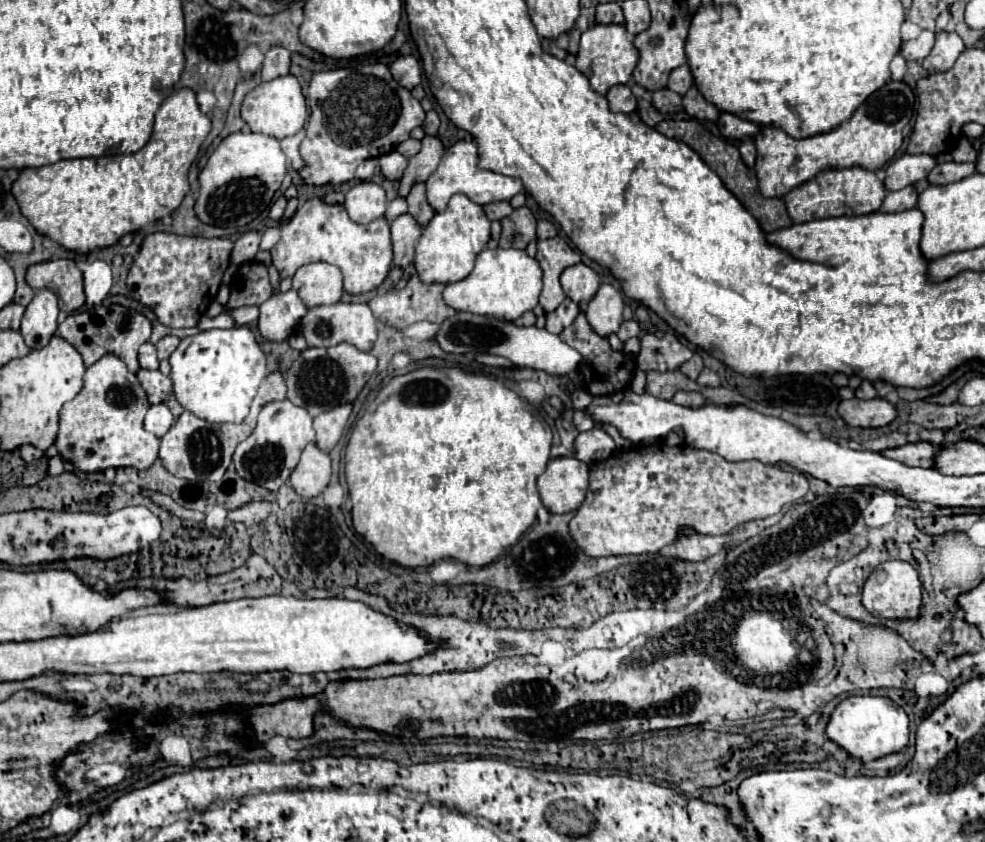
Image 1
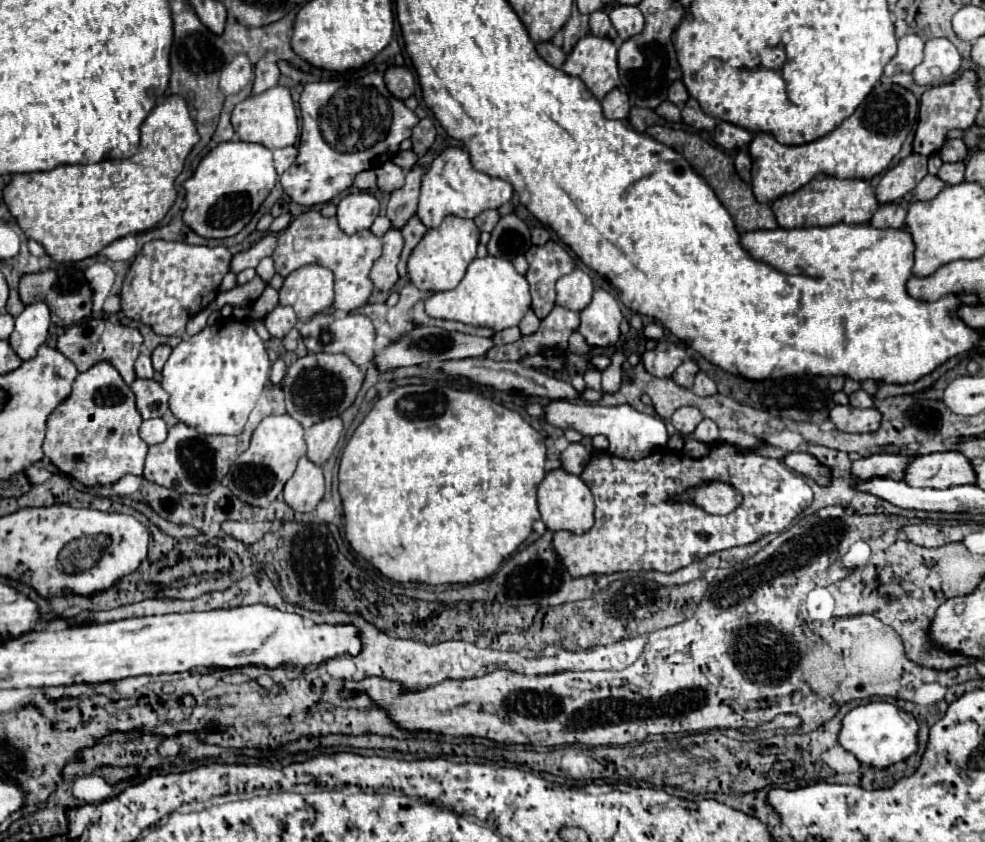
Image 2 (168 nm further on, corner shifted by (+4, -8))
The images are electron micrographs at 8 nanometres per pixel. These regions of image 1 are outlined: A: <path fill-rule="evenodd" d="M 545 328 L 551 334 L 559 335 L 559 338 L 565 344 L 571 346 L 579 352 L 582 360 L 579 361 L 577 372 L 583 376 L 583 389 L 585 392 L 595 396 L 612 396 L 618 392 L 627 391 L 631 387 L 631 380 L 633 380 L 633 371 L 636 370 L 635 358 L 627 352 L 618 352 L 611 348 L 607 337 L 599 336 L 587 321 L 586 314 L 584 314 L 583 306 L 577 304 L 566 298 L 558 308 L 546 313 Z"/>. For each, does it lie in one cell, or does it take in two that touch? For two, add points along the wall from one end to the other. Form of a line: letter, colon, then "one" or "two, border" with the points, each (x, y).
A: two, border (583, 308), (571, 322), (557, 334)

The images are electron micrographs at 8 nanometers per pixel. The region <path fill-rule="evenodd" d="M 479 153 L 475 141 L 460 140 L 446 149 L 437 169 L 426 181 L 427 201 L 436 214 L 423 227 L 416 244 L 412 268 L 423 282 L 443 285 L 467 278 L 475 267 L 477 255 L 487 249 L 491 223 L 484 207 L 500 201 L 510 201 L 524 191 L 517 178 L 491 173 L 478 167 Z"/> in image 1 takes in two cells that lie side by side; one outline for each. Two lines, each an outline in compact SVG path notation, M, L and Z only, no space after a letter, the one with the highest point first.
M460 140L446 149L439 166L426 181L427 201L436 213L443 212L455 194L465 194L475 204L485 207L493 202L510 201L516 194L524 191L521 180L480 169L478 163L478 147L473 140Z
M455 194L443 212L437 212L423 227L416 244L412 268L423 282L443 285L467 278L475 267L477 255L487 249L491 237L491 223L483 206L475 204L465 194Z

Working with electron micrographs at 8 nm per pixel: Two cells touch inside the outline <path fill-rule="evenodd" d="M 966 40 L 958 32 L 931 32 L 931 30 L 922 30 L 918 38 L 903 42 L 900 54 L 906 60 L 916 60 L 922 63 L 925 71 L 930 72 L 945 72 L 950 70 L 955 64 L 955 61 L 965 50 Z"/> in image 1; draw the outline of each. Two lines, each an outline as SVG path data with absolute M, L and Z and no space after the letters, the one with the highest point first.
M922 30L918 38L902 43L900 54L906 60L916 60L922 63L922 60L925 59L933 49L935 41L935 32L931 32L931 30Z
M939 32L930 54L922 60L922 66L928 73L950 70L965 47L966 40L960 33Z

